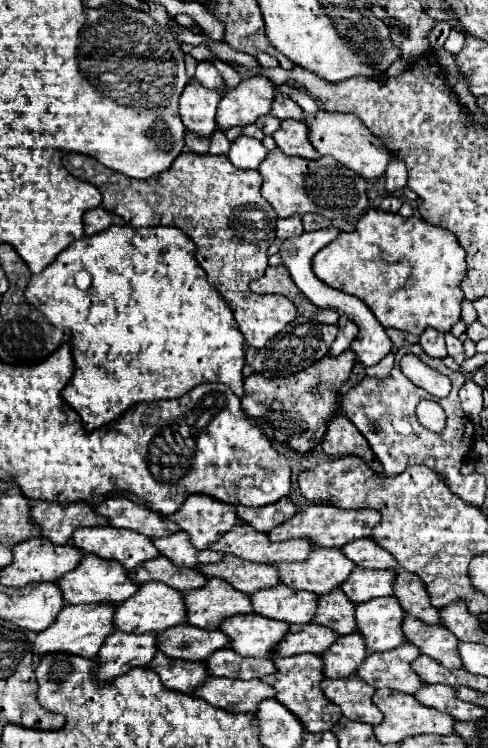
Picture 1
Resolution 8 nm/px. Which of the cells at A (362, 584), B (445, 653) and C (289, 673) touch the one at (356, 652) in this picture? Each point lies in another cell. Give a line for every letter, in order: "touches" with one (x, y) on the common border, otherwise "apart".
A: apart
B: apart
C: touches (322, 666)

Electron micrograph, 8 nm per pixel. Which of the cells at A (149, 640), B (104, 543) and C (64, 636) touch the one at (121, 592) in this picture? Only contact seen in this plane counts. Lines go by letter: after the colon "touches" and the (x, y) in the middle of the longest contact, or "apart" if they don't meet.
A: apart
B: touches (108, 558)
C: touches (93, 603)

